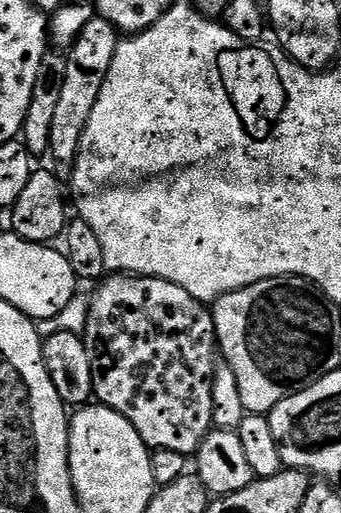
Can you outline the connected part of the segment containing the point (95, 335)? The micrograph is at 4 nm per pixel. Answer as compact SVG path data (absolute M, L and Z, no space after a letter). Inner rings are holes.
M112 274L99 285L100 288L93 295L88 308L88 321L83 330L84 345L90 354L90 366L94 370L94 396L104 407L122 414L134 430L142 438L142 442L149 450L178 450L178 454L191 457L199 452L202 442L213 431L212 415L214 414L214 390L212 380L216 377L218 363L218 345L216 342L216 327L212 317L212 309L205 301L196 300L182 286L174 282L166 282L162 278L153 276L133 276L131 274Z

